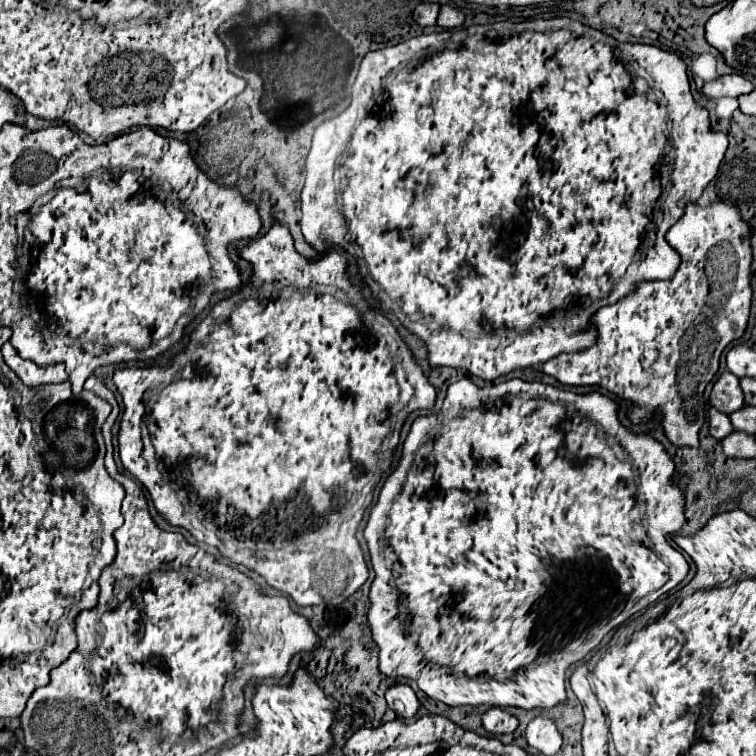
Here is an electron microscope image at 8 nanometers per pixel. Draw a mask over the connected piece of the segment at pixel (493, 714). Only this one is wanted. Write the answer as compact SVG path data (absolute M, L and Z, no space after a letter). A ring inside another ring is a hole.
M494 706L482 716L482 726L492 734L510 734L518 728L518 718Z

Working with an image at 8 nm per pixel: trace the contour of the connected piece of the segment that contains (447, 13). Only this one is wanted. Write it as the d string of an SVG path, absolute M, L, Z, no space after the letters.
M442 6L438 26L442 26L442 28L460 28L464 24L464 20L466 20L466 16L460 10L450 8L450 6Z

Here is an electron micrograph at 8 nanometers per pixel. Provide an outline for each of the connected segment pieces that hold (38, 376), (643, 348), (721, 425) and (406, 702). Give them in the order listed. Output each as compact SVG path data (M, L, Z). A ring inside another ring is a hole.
M6 342L2 346L2 354L4 354L4 362L18 374L18 378L26 384L26 386L40 386L40 384L58 384L58 382L66 382L68 374L64 370L64 364L50 364L50 366L38 366L32 360L24 360L20 358L20 354L16 352L16 348Z
M722 200L712 202L712 204L706 206L706 208L702 208L702 206L698 206L698 204L692 204L692 202L686 204L684 216L682 216L682 218L668 230L668 234L666 234L666 242L682 256L682 264L680 264L680 268L676 270L676 274L674 274L670 280L638 282L638 286L636 286L630 294L626 294L624 298L620 298L616 304L610 304L610 306L600 308L600 310L592 316L592 324L596 326L596 332L598 332L596 342L594 342L592 346L580 350L580 352L572 352L572 354L566 354L566 352L564 352L564 354L560 354L560 356L556 356L556 358L544 362L544 364L542 364L542 372L548 374L548 376L552 376L552 378L556 378L556 380L558 380L560 384L564 384L564 386L602 386L602 388L606 388L608 392L616 394L618 398L630 402L628 418L630 418L632 424L644 424L644 422L656 420L656 422L664 428L666 438L668 438L674 446L678 446L678 448L684 448L684 446L698 448L698 446L700 446L698 434L700 434L702 424L704 424L706 418L708 418L708 414L706 414L708 406L706 406L702 394L704 394L706 386L712 382L712 378L716 376L716 372L718 372L718 368L720 368L720 356L722 356L724 348L726 348L730 342L738 340L738 338L744 334L744 330L746 330L746 326L748 326L748 318L750 318L750 306L752 306L752 284L750 284L752 268L750 268L750 266L752 266L752 258L754 258L754 256L752 256L750 238L752 238L752 228L750 228L748 222L742 220L742 214L740 214L740 210L738 210L736 204L732 204L732 202L722 202ZM684 398L692 398L692 418L686 416Z
M710 408L710 434L716 440L724 440L726 436L730 436L734 432L734 426L730 422L728 414L718 412L716 408Z
M394 684L386 692L386 700L397 716L405 719L412 718L420 708L420 700L408 684Z

